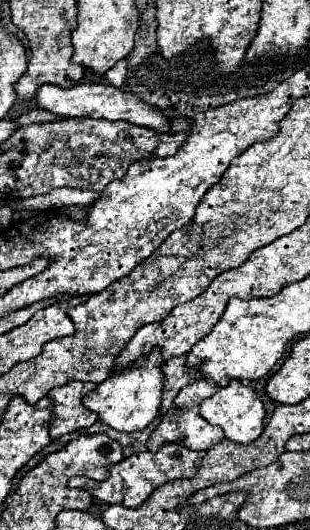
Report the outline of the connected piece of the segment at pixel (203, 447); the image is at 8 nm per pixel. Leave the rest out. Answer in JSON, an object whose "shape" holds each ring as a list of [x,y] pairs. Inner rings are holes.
{"shape":[[[198,379],[190,385],[186,385],[178,397],[172,403],[172,409],[168,409],[168,413],[162,417],[160,425],[152,431],[150,439],[148,439],[148,451],[156,453],[164,443],[180,443],[184,439],[188,439],[188,449],[194,451],[208,451],[210,447],[214,447],[216,443],[220,443],[224,439],[224,431],[220,427],[210,425],[206,419],[202,419],[200,415],[200,401],[206,397],[212,397],[216,393],[216,385],[208,379]]]}

